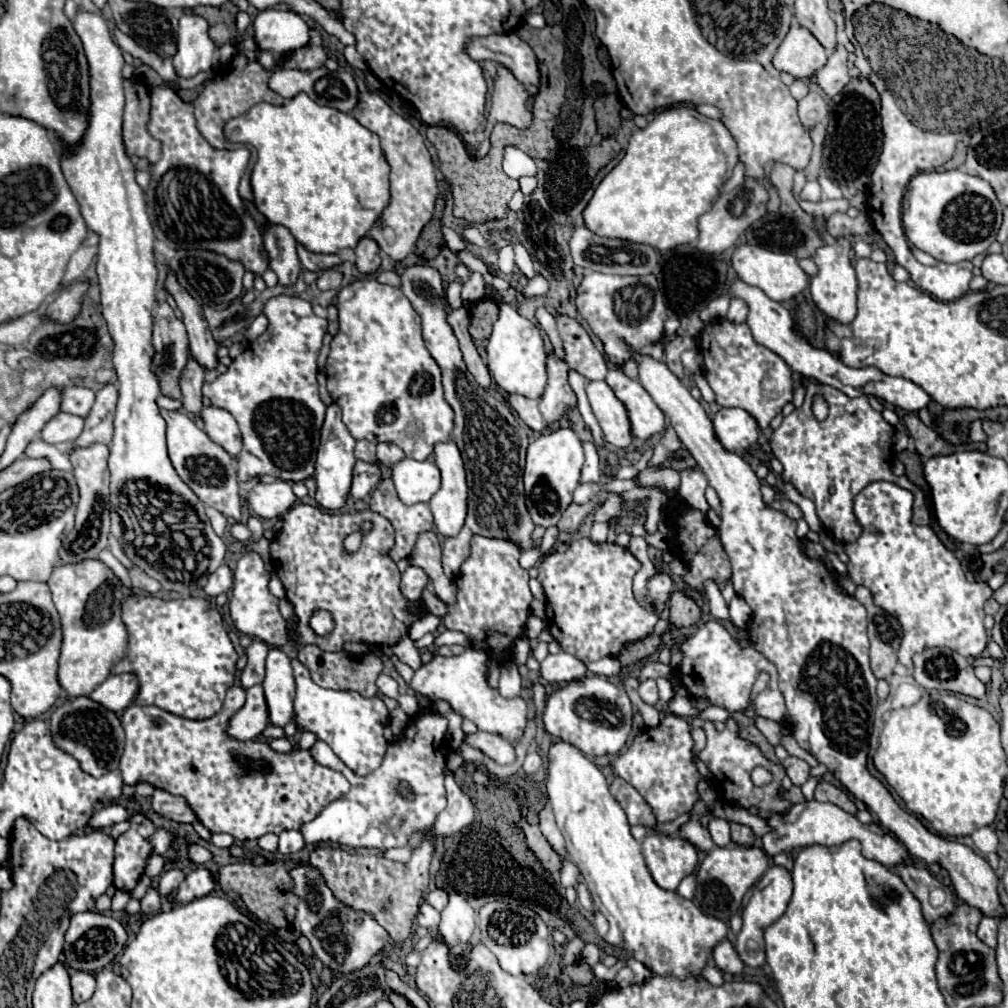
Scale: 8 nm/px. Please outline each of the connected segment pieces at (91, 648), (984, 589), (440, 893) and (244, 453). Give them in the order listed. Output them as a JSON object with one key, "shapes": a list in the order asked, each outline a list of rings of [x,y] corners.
{"shapes":[[[[99,559],[55,567],[47,581],[53,603],[61,615],[63,647],[59,659],[59,683],[69,697],[91,695],[109,677],[111,667],[127,655],[127,629],[121,621],[123,589],[119,577]]],[[[875,481],[867,485],[855,497],[855,515],[863,525],[863,533],[857,541],[845,545],[845,553],[849,555],[847,571],[855,585],[863,585],[871,591],[877,607],[885,609],[889,615],[897,617],[903,627],[903,639],[899,647],[899,663],[907,669],[913,669],[911,657],[925,647],[949,647],[967,659],[975,659],[983,653],[987,645],[985,633],[985,613],[983,605],[991,599],[993,591],[987,583],[969,583],[961,569],[961,563],[953,557],[953,553],[939,541],[931,527],[921,527],[911,523],[913,515],[913,495],[907,489],[901,489],[887,481]]],[[[433,889],[427,895],[427,903],[433,905],[437,911],[443,911],[443,907],[447,905],[447,893],[443,889]]],[[[273,297],[263,313],[267,315],[269,319],[269,327],[265,329],[263,335],[259,335],[255,341],[251,341],[245,351],[233,359],[231,367],[227,373],[219,375],[213,383],[203,383],[203,395],[211,399],[211,405],[213,407],[221,407],[225,411],[229,411],[235,421],[239,423],[239,429],[241,429],[241,435],[243,435],[243,449],[241,449],[241,455],[239,455],[239,481],[249,481],[251,477],[257,477],[257,475],[271,475],[271,477],[277,477],[277,479],[283,479],[283,481],[305,481],[307,477],[311,477],[315,473],[315,457],[317,457],[317,447],[319,447],[319,431],[321,431],[321,425],[323,425],[323,417],[325,417],[325,405],[323,401],[319,399],[319,393],[317,393],[317,355],[319,355],[319,349],[321,349],[321,341],[323,341],[323,335],[327,333],[327,319],[323,317],[317,317],[311,309],[311,305],[299,297]]]]}

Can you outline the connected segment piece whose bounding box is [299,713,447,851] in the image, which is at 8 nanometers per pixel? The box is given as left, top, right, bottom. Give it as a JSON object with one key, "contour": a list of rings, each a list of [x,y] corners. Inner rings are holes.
{"contour":[[[417,713],[411,717],[403,731],[403,741],[397,745],[389,745],[385,759],[381,767],[365,777],[355,775],[333,751],[327,743],[315,741],[315,745],[309,749],[313,759],[319,765],[325,765],[329,769],[335,769],[347,777],[351,783],[351,791],[333,801],[333,805],[327,805],[315,821],[309,821],[301,825],[301,835],[305,837],[305,843],[321,843],[331,841],[339,843],[349,849],[391,849],[391,847],[405,847],[407,839],[413,831],[429,827],[435,817],[445,809],[445,749],[447,749],[447,721],[439,717],[437,713]],[[433,745],[439,745],[439,751],[435,751]],[[407,775],[435,775],[435,783],[429,785],[405,785],[403,781]]]}

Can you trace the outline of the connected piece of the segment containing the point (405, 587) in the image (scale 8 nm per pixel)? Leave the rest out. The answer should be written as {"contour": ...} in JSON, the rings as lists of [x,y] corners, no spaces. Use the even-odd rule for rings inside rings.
{"contour":[[[409,565],[409,569],[401,577],[401,593],[407,601],[417,601],[421,597],[421,591],[425,589],[429,577],[421,567]]]}

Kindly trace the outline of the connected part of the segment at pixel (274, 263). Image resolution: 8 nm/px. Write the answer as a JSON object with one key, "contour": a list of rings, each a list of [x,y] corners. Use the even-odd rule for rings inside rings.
{"contour":[[[267,223],[263,231],[263,245],[269,257],[269,269],[273,269],[279,277],[281,285],[293,285],[301,271],[301,263],[295,251],[295,237],[283,225]]]}

